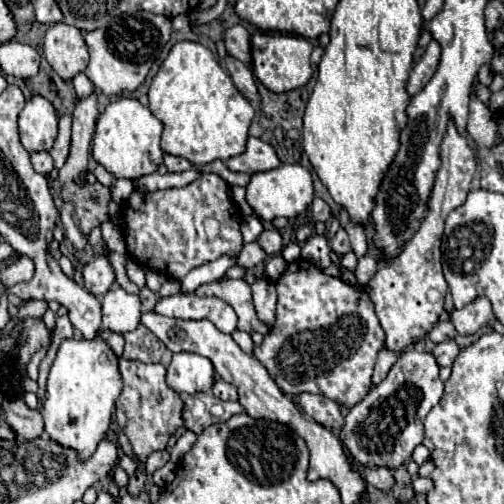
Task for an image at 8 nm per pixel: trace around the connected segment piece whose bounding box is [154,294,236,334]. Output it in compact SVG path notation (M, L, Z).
M196 294L166 296L156 302L154 312L162 316L182 318L182 320L206 318L224 334L232 334L236 330L236 312L232 310L230 304L226 304L216 296L204 296L204 298L198 298Z

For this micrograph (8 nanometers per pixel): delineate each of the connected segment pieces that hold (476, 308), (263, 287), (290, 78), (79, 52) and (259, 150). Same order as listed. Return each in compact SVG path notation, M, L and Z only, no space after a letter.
M478 296L468 306L454 308L452 312L454 314L452 314L450 322L454 324L454 328L458 330L460 336L470 336L470 334L478 332L482 326L488 326L488 324L492 326L496 320L496 316L492 312L492 304L484 296Z
M256 278L252 284L252 296L254 296L254 306L258 312L258 318L266 322L268 326L274 324L274 310L276 310L276 288L268 278Z
M256 32L252 36L252 70L254 70L254 76L272 92L288 92L288 90L300 88L312 76L312 66L310 66L312 48L314 46L302 36Z
M64 22L50 24L44 34L44 56L60 78L74 78L88 64L88 48L82 32Z
M250 136L246 142L246 150L240 156L228 158L224 162L232 172L246 172L246 174L254 174L254 172L262 172L262 170L272 170L276 166L280 166L280 160L276 156L276 152L272 150L270 144L262 142L260 138Z

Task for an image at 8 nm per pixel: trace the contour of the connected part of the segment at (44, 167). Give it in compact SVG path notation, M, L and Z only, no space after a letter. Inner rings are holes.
M30 152L30 162L32 162L34 170L44 174L44 176L54 168L54 162L52 162L48 152Z

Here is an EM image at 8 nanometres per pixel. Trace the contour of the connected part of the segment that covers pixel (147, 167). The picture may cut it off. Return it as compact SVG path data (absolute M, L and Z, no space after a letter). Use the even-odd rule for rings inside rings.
M120 96L98 114L92 138L92 156L116 178L138 180L146 174L154 174L156 168L162 164L160 136L162 136L162 122L136 98Z

